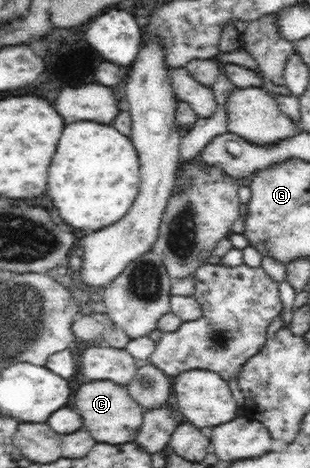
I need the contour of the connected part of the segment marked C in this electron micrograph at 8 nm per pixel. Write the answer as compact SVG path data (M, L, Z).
M91 381L77 389L73 399L75 411L83 417L83 427L90 431L96 443L108 443L121 445L133 442L137 437L144 415L144 407L141 407L128 392L126 386L117 383Z

